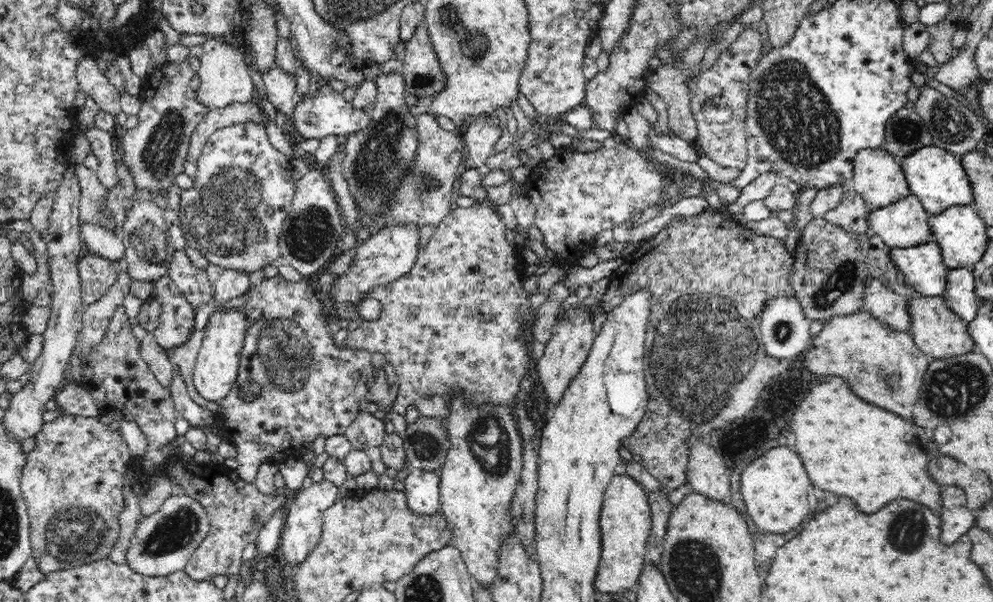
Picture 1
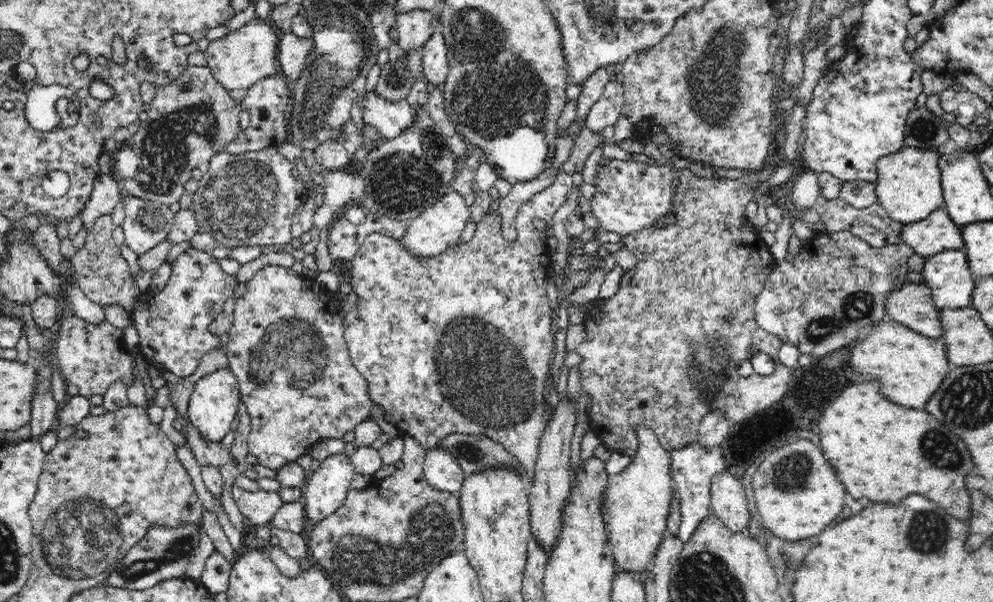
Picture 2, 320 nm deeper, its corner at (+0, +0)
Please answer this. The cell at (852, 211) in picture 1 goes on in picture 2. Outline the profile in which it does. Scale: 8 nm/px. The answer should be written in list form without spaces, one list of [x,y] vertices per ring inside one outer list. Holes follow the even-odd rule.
[[[820,195],[818,196],[818,200],[814,203],[812,213],[814,218],[824,222],[826,230],[848,230],[858,238],[864,239],[870,246],[883,247],[901,243],[900,230],[903,224],[892,220],[878,202],[859,209],[846,203],[840,196],[835,199],[827,200]]]

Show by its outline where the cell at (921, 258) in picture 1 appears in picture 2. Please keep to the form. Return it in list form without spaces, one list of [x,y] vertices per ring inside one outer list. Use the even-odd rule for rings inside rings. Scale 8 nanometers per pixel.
[[[944,250],[924,258],[924,284],[932,289],[937,309],[955,310],[971,306],[976,278],[968,268],[964,250]]]

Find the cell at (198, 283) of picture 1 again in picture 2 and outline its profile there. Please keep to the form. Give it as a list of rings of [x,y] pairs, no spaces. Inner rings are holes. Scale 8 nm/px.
[[[192,246],[174,259],[171,268],[172,276],[166,287],[150,298],[148,302],[142,305],[137,304],[133,310],[130,310],[130,316],[140,337],[136,354],[142,356],[147,363],[159,370],[168,371],[182,379],[194,374],[202,358],[221,346],[221,338],[215,336],[209,330],[209,326],[222,313],[229,298],[234,297],[237,278],[224,273],[219,259]]]

